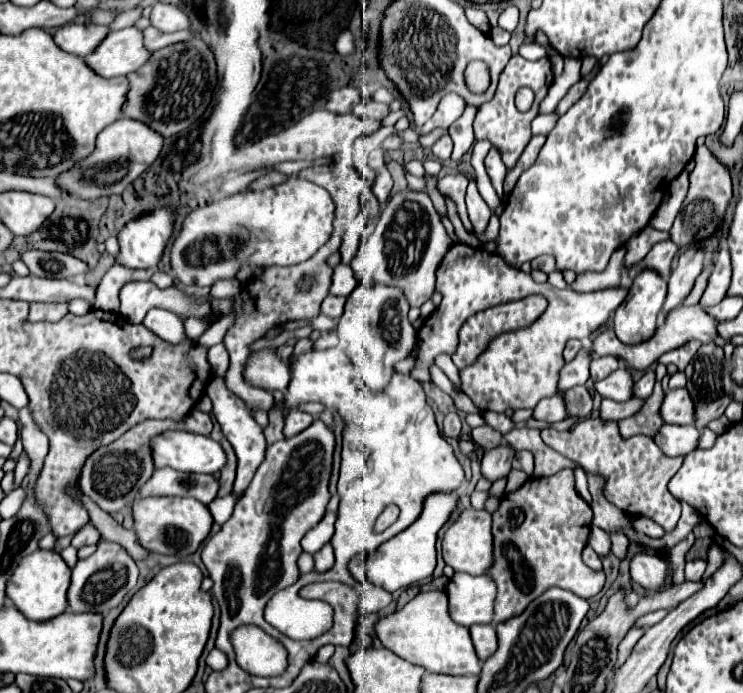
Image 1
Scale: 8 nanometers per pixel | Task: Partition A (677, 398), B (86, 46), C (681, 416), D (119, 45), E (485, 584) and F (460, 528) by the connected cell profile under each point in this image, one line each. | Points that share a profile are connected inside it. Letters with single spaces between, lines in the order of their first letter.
A C
B
D
E
F

